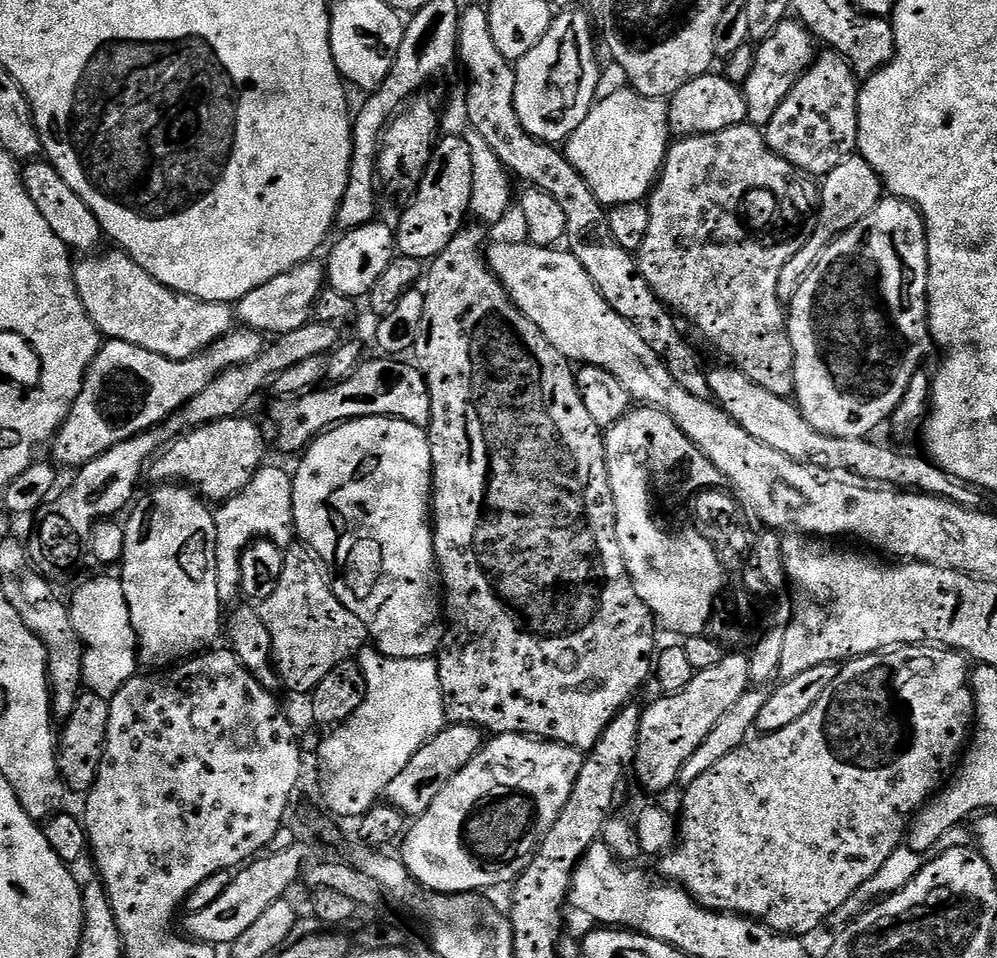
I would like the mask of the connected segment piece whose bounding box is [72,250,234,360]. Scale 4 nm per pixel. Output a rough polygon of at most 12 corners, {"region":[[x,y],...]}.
{"region":[[127,252],[72,270],[101,337],[189,360],[233,305],[170,290]]}

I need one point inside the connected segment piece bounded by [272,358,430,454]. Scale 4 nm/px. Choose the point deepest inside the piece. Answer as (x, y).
(386, 387)

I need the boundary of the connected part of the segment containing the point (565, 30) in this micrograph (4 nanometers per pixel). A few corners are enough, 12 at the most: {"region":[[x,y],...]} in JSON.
{"region":[[587,11],[515,61],[516,109],[560,146],[598,99]]}

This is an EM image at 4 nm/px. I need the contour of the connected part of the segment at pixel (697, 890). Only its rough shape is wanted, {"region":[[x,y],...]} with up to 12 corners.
{"region":[[970,660],[847,661],[683,789],[661,877],[808,938],[974,731]]}

